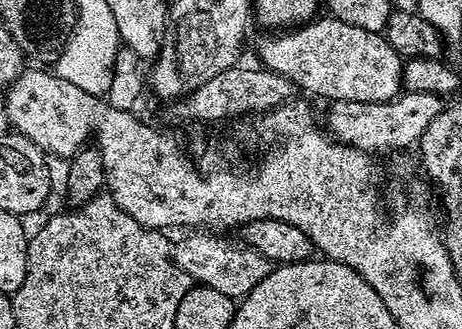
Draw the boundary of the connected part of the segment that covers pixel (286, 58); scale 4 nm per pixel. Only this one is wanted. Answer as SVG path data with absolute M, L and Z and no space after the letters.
M315 17L285 33L274 33L271 39L258 43L261 66L275 71L294 83L299 92L319 95L325 101L364 101L379 103L394 99L403 90L404 59L389 44L385 34L356 29L348 21L333 17Z

